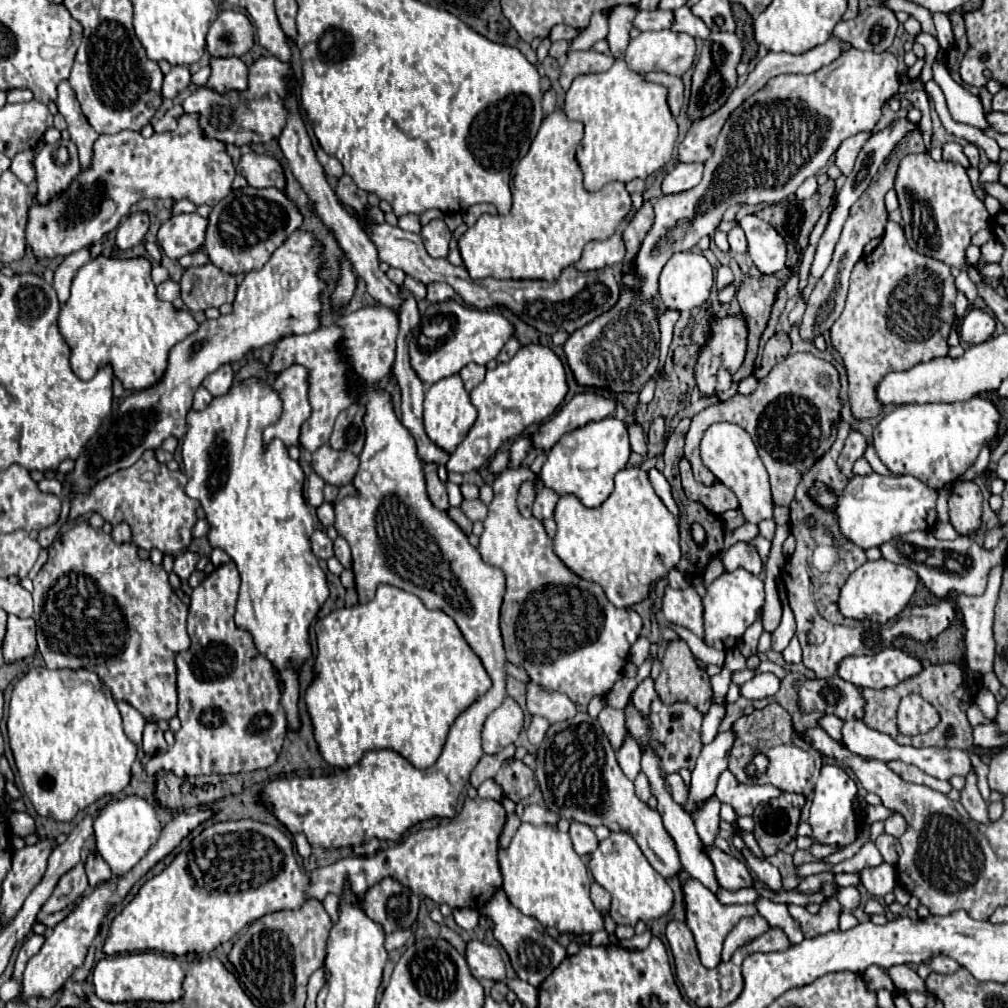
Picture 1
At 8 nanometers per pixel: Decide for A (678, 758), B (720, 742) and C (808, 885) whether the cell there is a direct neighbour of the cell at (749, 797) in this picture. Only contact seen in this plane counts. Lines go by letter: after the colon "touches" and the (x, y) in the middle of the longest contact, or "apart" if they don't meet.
A: apart
B: touches (718, 779)
C: apart

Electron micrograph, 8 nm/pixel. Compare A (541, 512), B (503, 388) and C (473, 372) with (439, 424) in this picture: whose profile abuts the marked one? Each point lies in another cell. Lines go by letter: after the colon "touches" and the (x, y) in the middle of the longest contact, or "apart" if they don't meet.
A: apart
B: touches (472, 423)
C: touches (463, 383)

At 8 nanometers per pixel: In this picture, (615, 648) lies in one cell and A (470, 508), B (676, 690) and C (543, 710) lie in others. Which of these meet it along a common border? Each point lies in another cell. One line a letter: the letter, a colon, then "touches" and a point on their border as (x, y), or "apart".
A: touches (487, 513)
B: apart
C: touches (547, 690)

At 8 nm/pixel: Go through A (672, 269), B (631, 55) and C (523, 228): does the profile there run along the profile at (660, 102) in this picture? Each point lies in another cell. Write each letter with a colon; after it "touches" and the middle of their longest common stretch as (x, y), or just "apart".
A: apart
B: touches (631, 68)
C: touches (576, 157)

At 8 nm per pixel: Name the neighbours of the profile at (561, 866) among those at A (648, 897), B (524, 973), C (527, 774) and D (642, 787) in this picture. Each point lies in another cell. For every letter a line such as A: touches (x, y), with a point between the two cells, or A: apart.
A: touches (589, 871)
B: touches (519, 910)
C: apart
D: apart

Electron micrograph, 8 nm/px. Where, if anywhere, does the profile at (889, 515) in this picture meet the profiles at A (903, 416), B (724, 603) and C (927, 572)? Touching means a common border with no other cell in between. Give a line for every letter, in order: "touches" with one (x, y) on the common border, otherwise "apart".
A: touches (917, 478)
B: apart
C: touches (904, 533)

